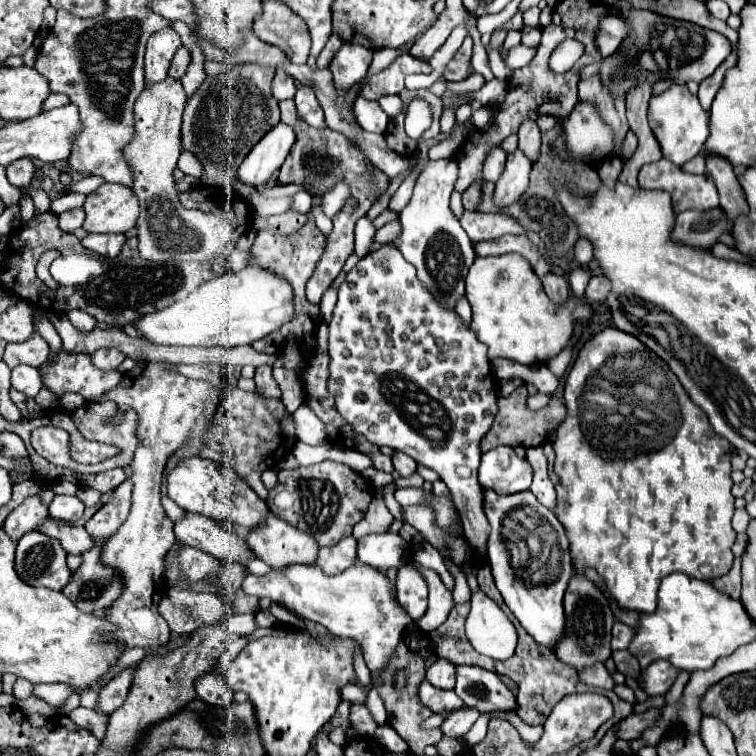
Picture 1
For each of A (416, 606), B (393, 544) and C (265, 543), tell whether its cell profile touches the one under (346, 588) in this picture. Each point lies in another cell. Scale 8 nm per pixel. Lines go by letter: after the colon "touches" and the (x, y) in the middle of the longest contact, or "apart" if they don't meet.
A: touches (401, 606)
B: touches (371, 566)
C: touches (293, 564)

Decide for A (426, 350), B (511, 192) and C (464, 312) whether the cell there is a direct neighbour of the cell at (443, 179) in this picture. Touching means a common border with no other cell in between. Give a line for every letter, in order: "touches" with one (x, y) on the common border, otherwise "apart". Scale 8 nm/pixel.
A: touches (420, 281)
B: apart
C: touches (457, 301)

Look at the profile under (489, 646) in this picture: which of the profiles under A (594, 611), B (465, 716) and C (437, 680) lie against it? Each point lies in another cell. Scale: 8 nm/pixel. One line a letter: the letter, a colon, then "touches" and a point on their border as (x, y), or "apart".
A: apart
B: apart
C: apart

